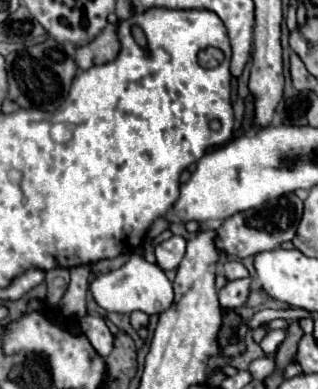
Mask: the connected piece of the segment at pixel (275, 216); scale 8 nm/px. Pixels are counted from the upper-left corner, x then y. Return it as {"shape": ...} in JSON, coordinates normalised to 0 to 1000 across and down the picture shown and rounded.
{"shape":[[[925,496],[881,501],[874,512],[849,512],[824,522],[824,532],[805,532],[799,542],[755,542],[748,553],[730,553],[711,563],[679,609],[686,640],[711,645],[717,656],[736,656],[748,666],[767,661],[799,661],[811,645],[855,645],[893,620],[918,620],[931,584],[950,558],[950,517]]]}

